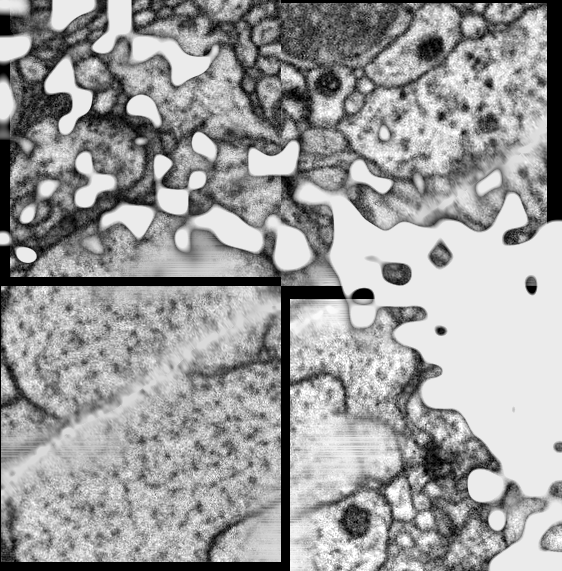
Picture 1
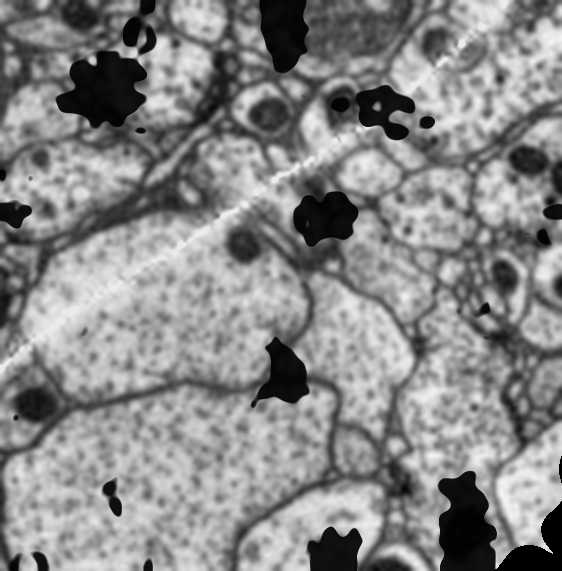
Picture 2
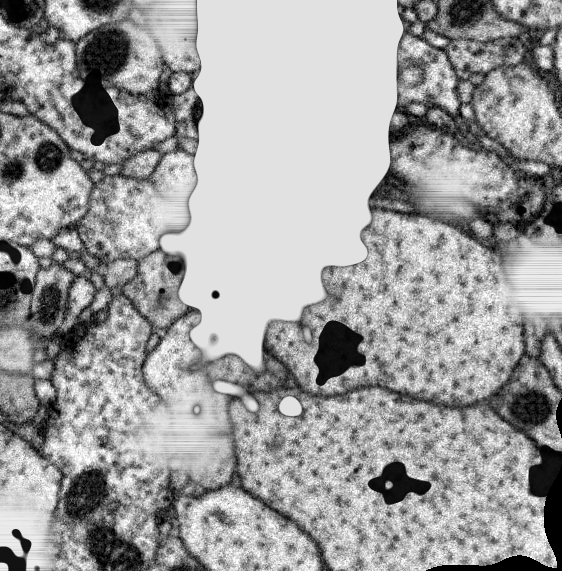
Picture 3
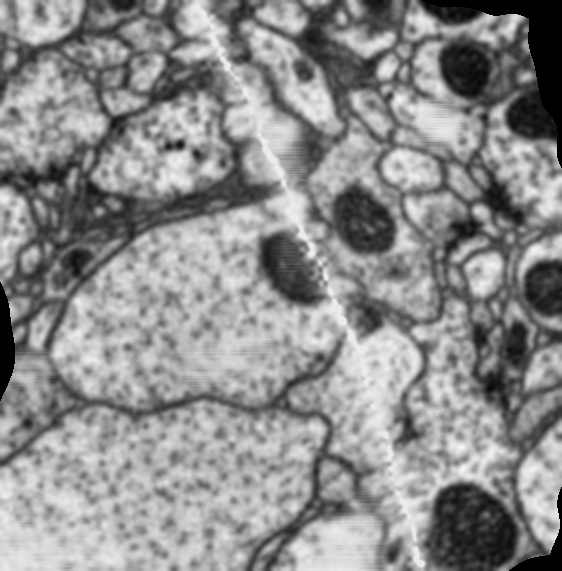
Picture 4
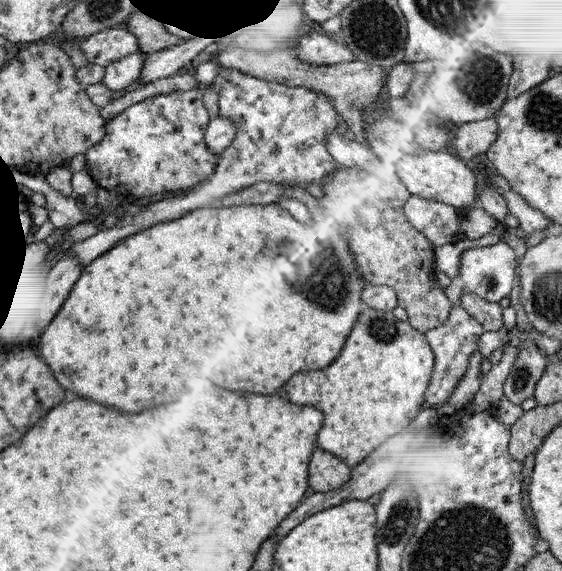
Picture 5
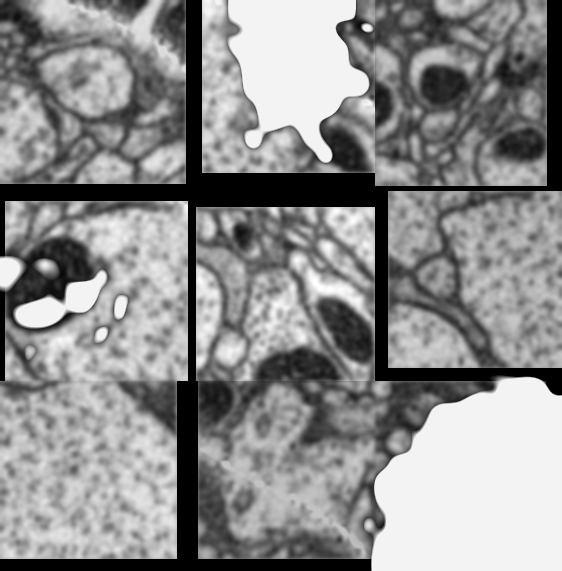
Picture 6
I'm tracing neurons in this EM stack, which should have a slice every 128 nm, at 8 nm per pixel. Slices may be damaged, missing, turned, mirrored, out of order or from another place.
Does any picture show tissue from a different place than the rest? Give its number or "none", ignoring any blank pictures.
none

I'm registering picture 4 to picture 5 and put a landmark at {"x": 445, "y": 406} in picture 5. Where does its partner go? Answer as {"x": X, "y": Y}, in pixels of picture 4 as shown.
{"x": 437, "y": 403}

